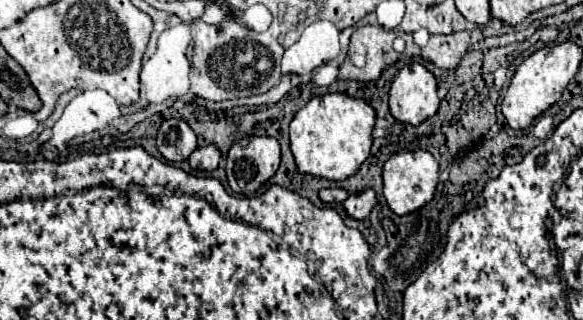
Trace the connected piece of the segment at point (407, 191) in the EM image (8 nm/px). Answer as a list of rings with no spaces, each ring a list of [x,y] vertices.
[[[406,151],[392,155],[382,169],[384,199],[396,215],[408,215],[432,201],[438,185],[438,161],[428,151]]]

